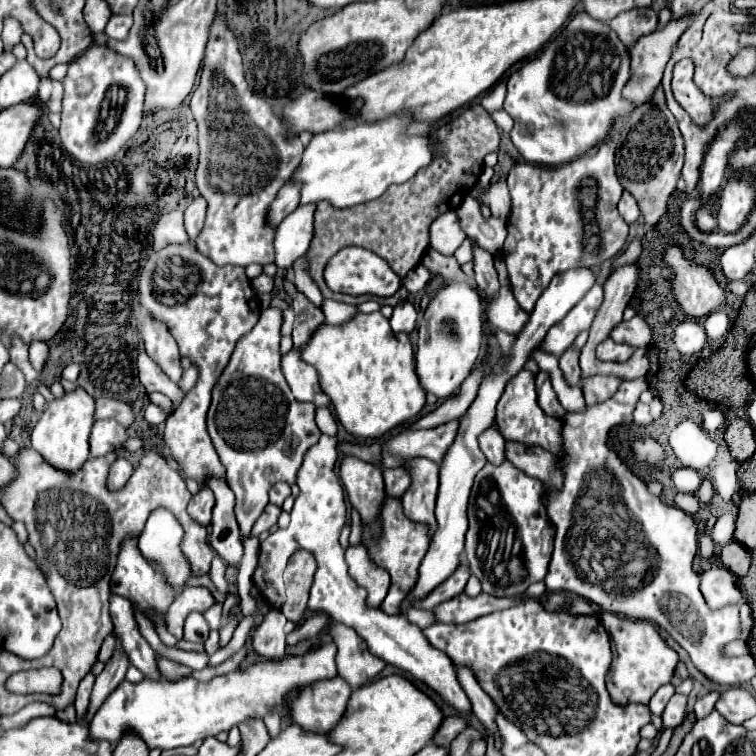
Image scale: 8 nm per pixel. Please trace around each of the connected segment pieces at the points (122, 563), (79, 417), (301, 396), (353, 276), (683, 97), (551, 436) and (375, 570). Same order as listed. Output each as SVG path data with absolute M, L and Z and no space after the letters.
M127 537L121 543L121 551L119 551L119 561L117 567L111 575L111 591L117 595L127 597L129 601L137 603L145 613L149 613L149 609L157 609L163 617L167 613L167 607L173 603L175 595L179 593L179 589L169 589L165 585L165 581L161 581L161 577L157 577L157 571L141 557L139 549L137 549L137 537Z
M83 389L65 393L63 399L55 399L47 405L39 423L31 433L31 447L59 471L75 473L89 459L89 431L93 427L93 397Z
M299 349L289 351L281 359L281 369L297 401L309 401L315 407L329 407L331 399L319 385L319 373L315 367L307 365L299 357Z
M361 247L341 249L335 257L331 257L331 261L325 267L325 281L327 281L329 289L339 291L339 293L349 293L349 295L373 293L379 297L391 297L393 293L397 293L399 287L407 287L411 293L417 293L417 291L425 289L429 279L431 279L431 273L423 265L417 265L413 271L409 271L405 277L401 277L387 265L387 261L383 257L375 255L373 251L361 249Z
M681 59L673 69L671 89L675 99L689 111L689 115L697 121L697 125L705 125L711 121L711 111L719 103L717 99L705 97L693 85L693 61Z
M519 371L515 377L509 379L505 385L505 391L497 403L497 417L495 417L499 431L505 439L509 441L519 441L525 445L539 445L547 449L553 455L561 453L561 419L547 417L539 405L537 405L537 395L535 395L535 385L533 385L533 373L531 371Z
M349 545L345 561L349 565L351 577L367 591L367 605L379 607L389 589L389 573L369 561L367 549L363 545Z

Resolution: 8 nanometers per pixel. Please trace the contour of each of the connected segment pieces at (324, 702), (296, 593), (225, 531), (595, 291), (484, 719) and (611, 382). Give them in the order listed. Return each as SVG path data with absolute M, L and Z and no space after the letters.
M341 677L311 685L291 705L293 723L313 733L329 733L341 721L349 697L351 687Z
M297 551L291 555L287 569L283 573L285 587L287 587L287 599L281 607L283 615L295 623L303 619L303 613L307 609L307 599L309 599L309 589L313 583L315 575L315 559L307 551Z
M209 477L205 483L215 493L209 543L227 565L239 566L243 557L241 533L235 521L235 497L229 485L219 477Z
M595 285L587 297L583 297L559 323L555 323L545 335L543 349L551 355L561 355L581 331L589 331L591 323L603 303L603 287Z
M457 665L457 679L465 691L465 695L469 697L471 701L471 709L473 713L479 717L479 721L493 731L495 735L495 745L497 749L501 749L501 737L497 737L497 725L493 725L493 717L497 715L497 709L495 709L495 703L493 699L481 689L481 685L475 681L473 673L465 667L465 665Z
M597 375L591 379L583 381L583 395L587 405L597 405L607 401L609 397L613 397L617 393L621 385L621 379L617 377L605 377L605 375Z

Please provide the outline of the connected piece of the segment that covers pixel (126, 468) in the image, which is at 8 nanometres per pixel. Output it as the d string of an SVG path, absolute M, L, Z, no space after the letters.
M117 457L115 463L109 469L109 477L107 477L107 489L109 491L119 491L121 487L125 487L125 483L129 481L129 477L133 475L133 467L125 457Z

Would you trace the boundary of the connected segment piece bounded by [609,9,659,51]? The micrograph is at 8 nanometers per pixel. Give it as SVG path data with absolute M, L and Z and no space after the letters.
M633 9L629 13L619 13L609 23L609 27L617 33L627 51L631 51L631 47L639 41L639 37L649 35L659 27L659 19L653 9Z

